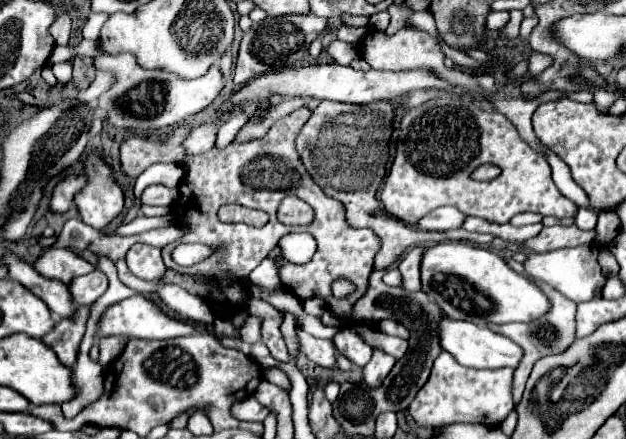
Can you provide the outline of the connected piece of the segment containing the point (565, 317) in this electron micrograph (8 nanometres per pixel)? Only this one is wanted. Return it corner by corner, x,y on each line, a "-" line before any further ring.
533,281
541,290
546,294
551,301
551,310
541,318
537,320
537,324
491,324
489,328
495,330
497,334
503,334
507,338
511,338
513,342
519,342
519,346
523,346
523,362
519,362
517,370
515,370
515,382
513,382
513,400
515,400
515,406
521,402
523,398
523,390
525,390
525,382
531,374
531,368
533,364
539,360
539,358
545,358
549,354
561,354
563,350
567,350
573,342
575,342
575,315
577,311
577,305
573,301
565,298
561,293
555,289
547,286
546,283
540,281

